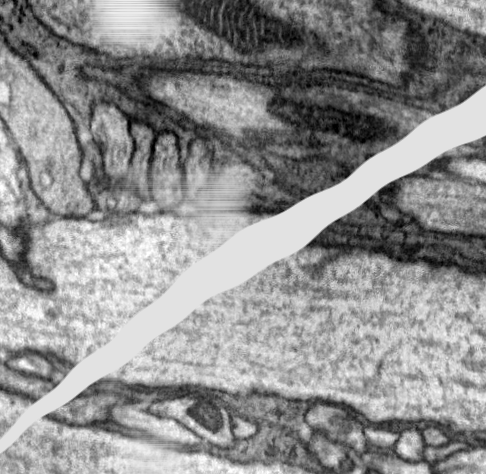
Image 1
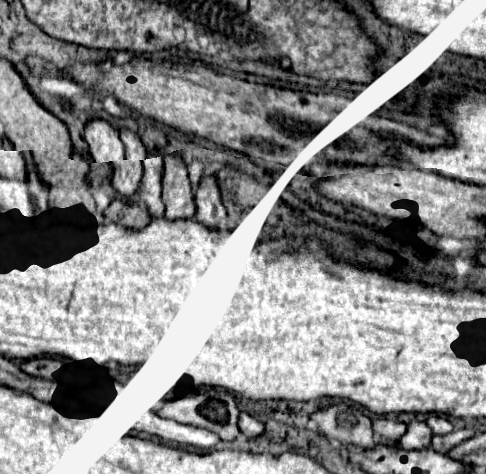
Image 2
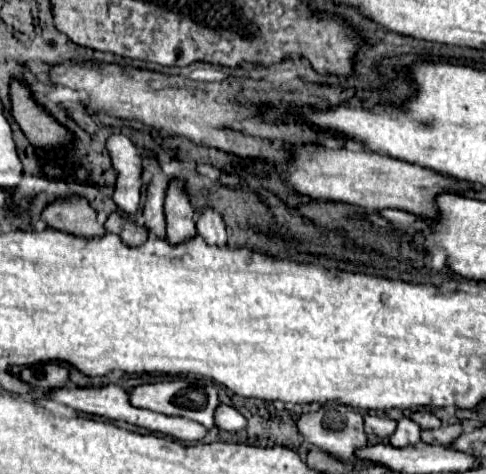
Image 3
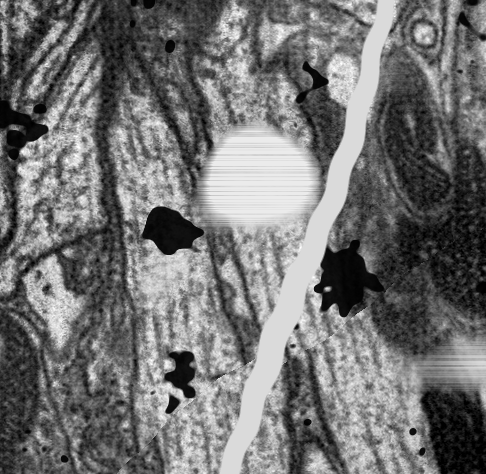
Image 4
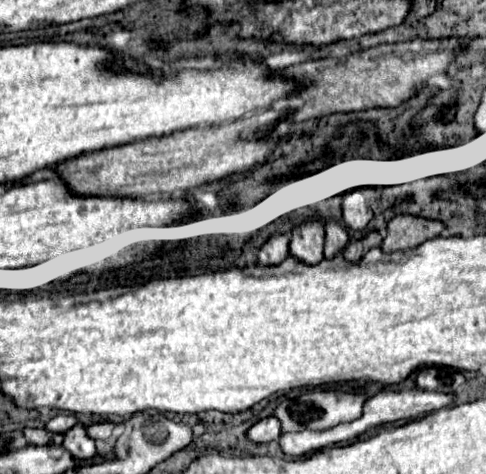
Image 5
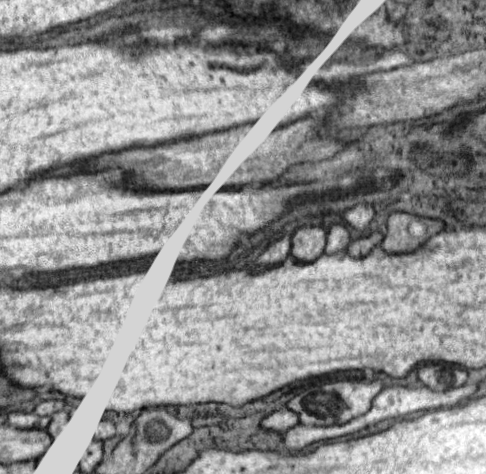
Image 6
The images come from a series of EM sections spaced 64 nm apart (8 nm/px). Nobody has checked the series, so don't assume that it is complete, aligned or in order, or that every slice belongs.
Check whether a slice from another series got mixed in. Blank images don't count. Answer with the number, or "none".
4

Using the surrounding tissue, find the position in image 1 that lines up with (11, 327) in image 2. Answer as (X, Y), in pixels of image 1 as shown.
(0, 319)

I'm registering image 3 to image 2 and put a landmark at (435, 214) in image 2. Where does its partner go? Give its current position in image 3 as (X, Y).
(413, 201)

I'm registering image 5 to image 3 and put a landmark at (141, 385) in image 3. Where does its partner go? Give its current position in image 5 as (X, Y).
(347, 398)

